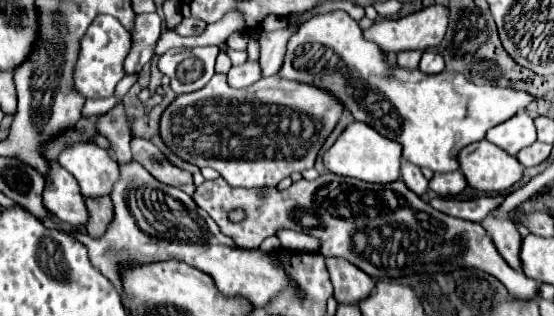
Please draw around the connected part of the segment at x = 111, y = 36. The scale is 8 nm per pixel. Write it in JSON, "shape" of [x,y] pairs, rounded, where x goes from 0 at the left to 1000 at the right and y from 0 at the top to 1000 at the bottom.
{"shape":[[[173,51],[144,127],[144,165],[134,209],[134,285],[152,310],[195,310],[220,253],[224,190],[235,158],[235,101],[206,51]]]}

